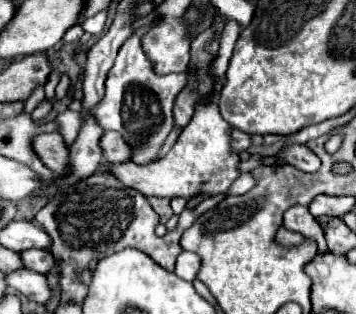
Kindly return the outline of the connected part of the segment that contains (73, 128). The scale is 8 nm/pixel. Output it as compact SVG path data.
M65 110L65 112L57 114L55 122L59 126L59 134L63 136L63 140L67 140L65 144L71 146L77 140L77 134L79 134L83 122L85 122L85 116L83 114L77 114L73 110Z

